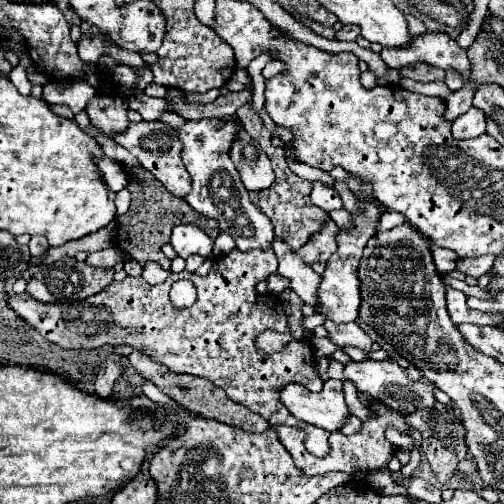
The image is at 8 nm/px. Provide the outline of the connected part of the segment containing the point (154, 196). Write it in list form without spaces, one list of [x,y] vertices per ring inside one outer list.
[[[122,164],[122,168],[128,174],[128,190],[132,194],[132,204],[130,210],[124,216],[118,216],[118,230],[116,230],[116,246],[128,254],[134,260],[140,262],[142,266],[146,262],[158,262],[164,270],[170,270],[170,258],[160,250],[160,246],[164,242],[168,242],[170,232],[174,226],[178,224],[196,224],[198,228],[202,228],[212,240],[220,234],[220,228],[216,226],[216,220],[210,220],[202,214],[198,214],[196,210],[192,210],[192,206],[188,206],[188,202],[184,198],[176,198],[174,194],[168,194],[166,186],[156,182],[156,178],[152,178],[152,174],[148,174],[148,170],[144,168],[132,168],[128,164]]]

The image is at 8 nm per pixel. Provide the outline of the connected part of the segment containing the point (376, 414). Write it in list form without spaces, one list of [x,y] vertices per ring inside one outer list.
[[[374,400],[368,410],[370,410],[370,416],[368,416],[368,420],[362,422],[362,430],[358,434],[352,434],[352,436],[344,436],[342,432],[332,432],[330,434],[330,454],[326,458],[316,458],[304,448],[304,444],[302,444],[304,434],[302,434],[300,428],[278,426],[274,430],[276,430],[282,446],[292,454],[292,460],[294,460],[296,468],[302,470],[304,474],[316,476],[316,474],[324,474],[324,472],[330,472],[330,470],[356,474],[356,472],[364,472],[364,470],[382,470],[392,460],[392,456],[396,454],[396,446],[392,442],[388,442],[388,438],[386,438],[386,428],[394,426],[400,434],[408,436],[408,430],[412,426],[406,422],[404,414],[400,414],[398,410],[394,410],[390,406],[384,406],[380,400]]]

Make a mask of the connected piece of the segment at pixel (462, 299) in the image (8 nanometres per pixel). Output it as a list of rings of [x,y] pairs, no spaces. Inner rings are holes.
[[[448,288],[446,290],[446,300],[448,300],[448,314],[452,318],[454,324],[462,324],[462,322],[472,322],[472,324],[498,324],[498,316],[496,314],[486,314],[480,310],[472,310],[466,304],[466,296],[460,290]]]

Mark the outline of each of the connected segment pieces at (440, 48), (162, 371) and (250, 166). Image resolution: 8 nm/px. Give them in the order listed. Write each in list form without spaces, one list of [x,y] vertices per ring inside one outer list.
[[[426,32],[420,36],[412,36],[412,46],[404,46],[404,50],[384,48],[380,56],[388,68],[402,68],[408,64],[426,62],[442,70],[456,70],[462,76],[464,84],[470,84],[472,78],[466,50],[460,48],[458,42],[446,32]]]
[[[134,350],[134,352],[128,356],[128,360],[130,360],[130,364],[134,366],[134,370],[136,370],[140,376],[144,376],[144,378],[150,380],[150,382],[154,382],[166,396],[170,396],[172,400],[176,400],[180,406],[188,408],[190,412],[204,412],[204,414],[202,414],[204,418],[214,418],[214,420],[218,420],[218,422],[224,422],[224,424],[242,428],[242,430],[246,430],[246,432],[262,432],[262,430],[268,430],[268,428],[270,428],[270,424],[268,424],[262,416],[258,416],[258,414],[250,412],[248,408],[238,406],[238,404],[234,404],[232,400],[228,400],[226,392],[224,392],[222,388],[214,386],[214,384],[212,384],[210,380],[206,380],[206,378],[170,372],[170,370],[166,370],[166,366],[162,366],[162,364],[158,364],[158,362],[154,362],[154,360],[150,360],[150,358],[148,358],[146,354],[142,354],[140,350]]]
[[[238,122],[240,134],[236,134],[230,158],[236,166],[236,170],[242,176],[242,182],[246,190],[262,190],[268,188],[274,182],[274,172],[270,166],[270,158],[260,150],[260,144],[244,130],[244,126]]]

